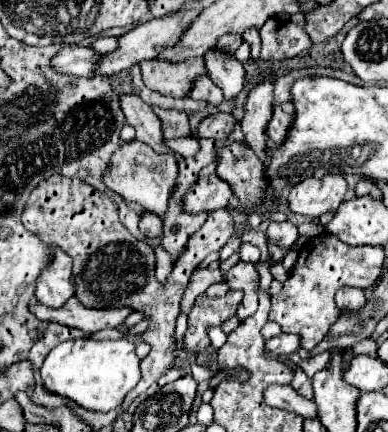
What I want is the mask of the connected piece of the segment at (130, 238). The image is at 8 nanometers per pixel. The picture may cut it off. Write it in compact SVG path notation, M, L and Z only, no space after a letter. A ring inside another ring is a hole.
M49 176L31 192L21 222L29 232L41 236L45 242L57 244L73 258L73 286L75 298L87 308L115 308L115 302L143 312L149 320L149 328L143 332L143 342L151 346L147 358L141 360L141 382L125 396L123 412L129 404L143 394L175 360L175 322L179 316L179 300L187 288L191 272L203 262L209 252L221 250L233 236L233 218L227 210L209 212L207 222L189 236L183 254L173 264L165 282L155 278L155 252L153 248L137 240L119 220L117 204L105 192L95 190L77 178Z

